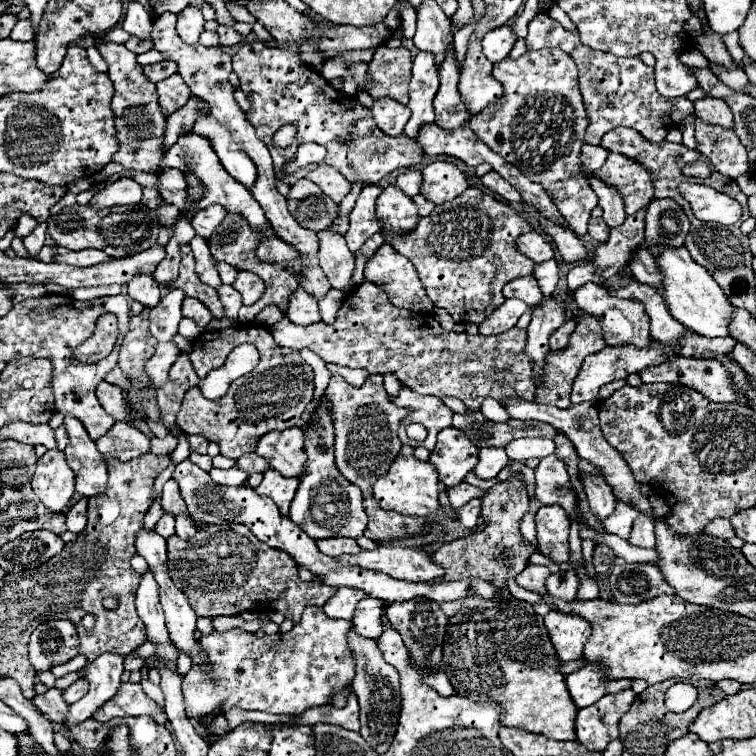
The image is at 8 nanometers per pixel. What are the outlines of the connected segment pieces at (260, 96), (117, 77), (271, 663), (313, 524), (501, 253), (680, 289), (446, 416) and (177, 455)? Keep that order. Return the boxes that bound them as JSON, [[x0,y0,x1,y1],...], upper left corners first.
[[232,42,424,184],[96,40,166,172],[182,606,354,720],[292,400,368,540],[388,188,534,324],[656,248,734,338],[392,388,452,450],[170,426,190,466]]

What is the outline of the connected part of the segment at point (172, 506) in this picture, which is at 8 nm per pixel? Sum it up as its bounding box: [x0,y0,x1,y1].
[162,478,188,516]

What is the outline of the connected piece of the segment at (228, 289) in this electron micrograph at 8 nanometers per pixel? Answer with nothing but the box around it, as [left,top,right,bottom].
[218,284,242,320]

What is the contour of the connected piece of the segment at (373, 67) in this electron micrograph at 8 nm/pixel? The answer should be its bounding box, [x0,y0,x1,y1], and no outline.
[368,46,412,104]

